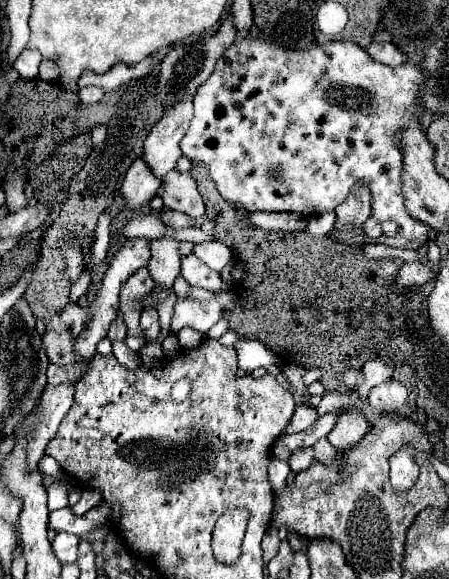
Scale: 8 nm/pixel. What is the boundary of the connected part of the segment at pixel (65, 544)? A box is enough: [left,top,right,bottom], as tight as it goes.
[52,531,78,563]

